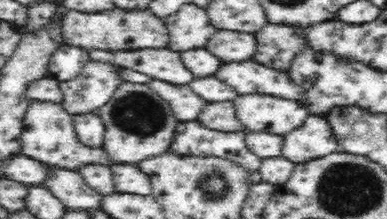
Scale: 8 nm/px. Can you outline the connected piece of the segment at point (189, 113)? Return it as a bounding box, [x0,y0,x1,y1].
[148,79,210,122]

